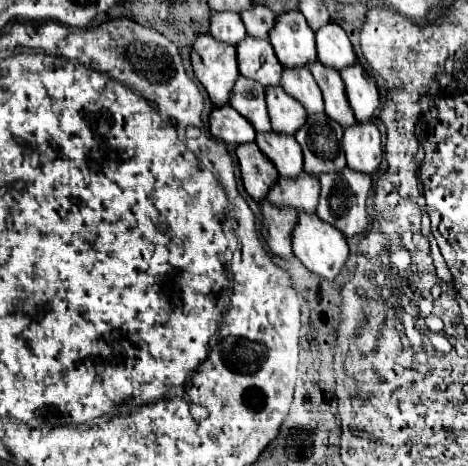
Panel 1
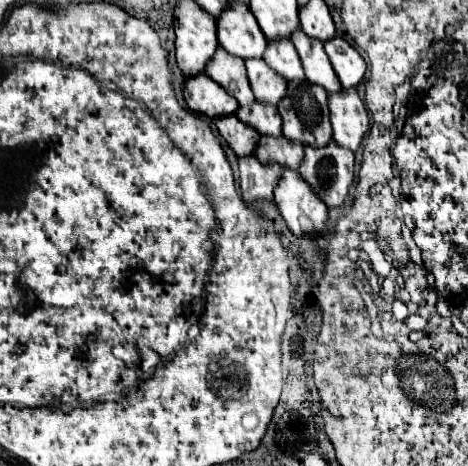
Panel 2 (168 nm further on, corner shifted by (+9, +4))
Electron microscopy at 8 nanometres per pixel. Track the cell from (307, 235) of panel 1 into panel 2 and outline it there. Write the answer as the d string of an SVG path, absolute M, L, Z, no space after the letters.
M284 170L276 188L274 200L280 208L288 228L300 236L304 228L300 228L300 218L308 218L310 228L304 232L326 232L326 204L318 198L318 194L310 188L310 184L300 176L298 170Z

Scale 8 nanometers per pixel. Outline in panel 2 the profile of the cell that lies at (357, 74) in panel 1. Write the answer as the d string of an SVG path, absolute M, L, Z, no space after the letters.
M336 34L334 38L326 40L324 50L342 82L342 88L358 86L358 82L362 80L362 76L366 72L366 62L356 52L356 48L352 48L342 36Z

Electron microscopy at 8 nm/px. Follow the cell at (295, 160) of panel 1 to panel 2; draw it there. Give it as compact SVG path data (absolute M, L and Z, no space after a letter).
M254 100L248 106L240 106L236 110L236 116L248 126L254 126L260 134L282 136L282 118L278 118L278 110L272 104Z

